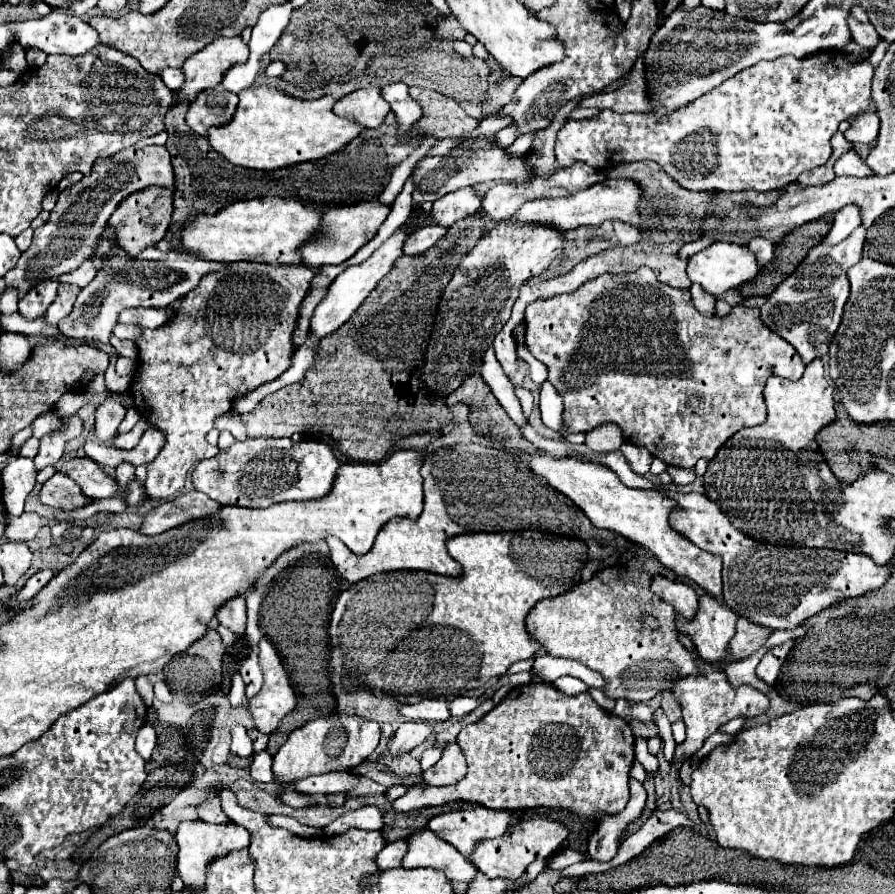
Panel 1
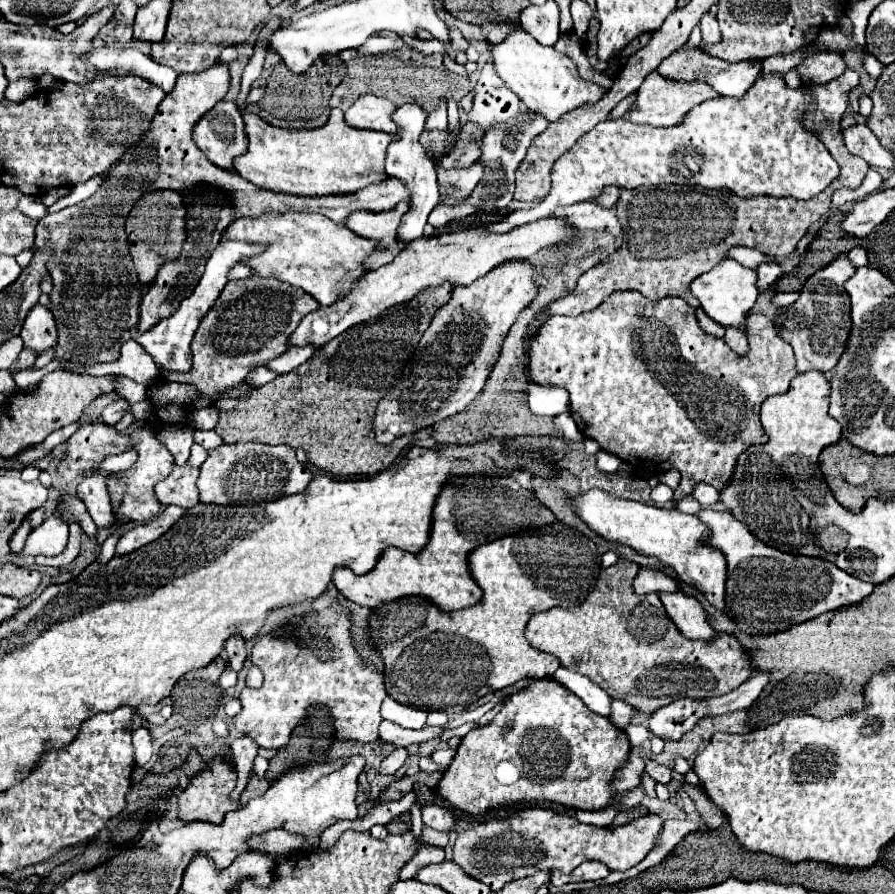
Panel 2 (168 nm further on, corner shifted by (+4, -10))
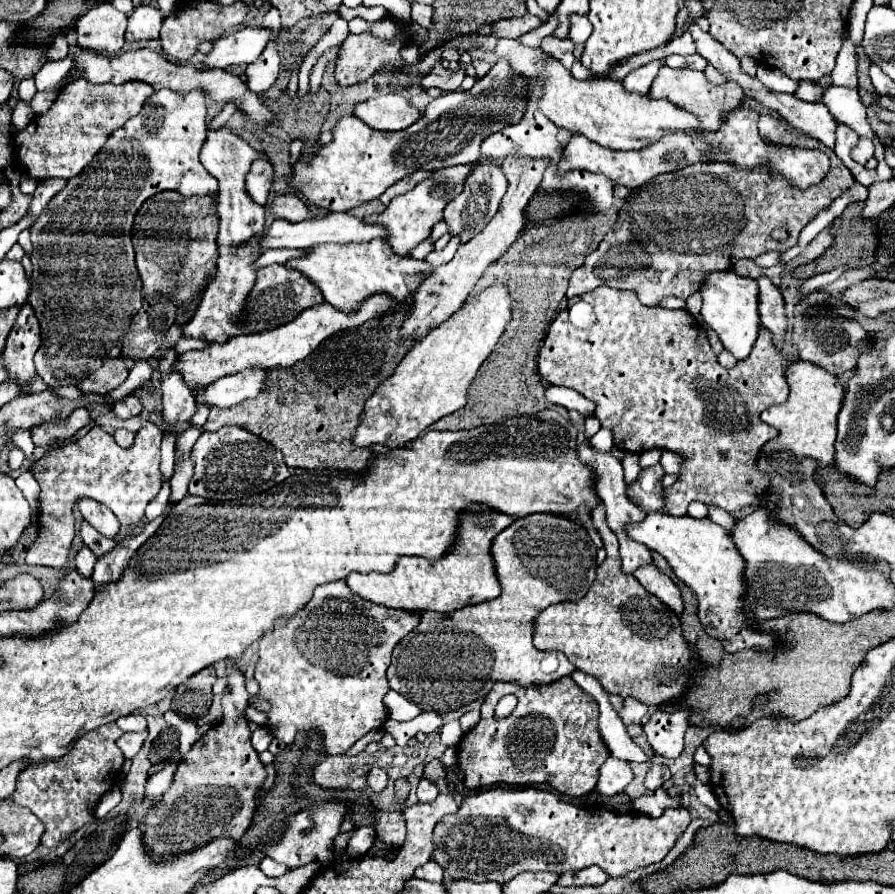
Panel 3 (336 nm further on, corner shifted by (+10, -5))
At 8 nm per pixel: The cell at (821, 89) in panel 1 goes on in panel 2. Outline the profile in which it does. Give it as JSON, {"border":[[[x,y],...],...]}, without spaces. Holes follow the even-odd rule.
{"border":[[[769,75],[757,79],[753,87],[739,99],[735,97],[719,97],[709,99],[697,107],[693,107],[681,125],[677,127],[651,127],[651,125],[635,125],[627,119],[609,119],[599,123],[587,135],[583,135],[573,149],[569,149],[563,159],[559,159],[551,171],[551,193],[537,207],[527,211],[515,211],[499,223],[485,225],[489,233],[507,233],[519,225],[537,221],[541,217],[551,217],[559,205],[573,205],[577,201],[585,201],[597,197],[603,187],[615,185],[623,189],[635,189],[641,185],[661,185],[661,183],[679,183],[679,185],[701,185],[709,189],[727,187],[739,197],[751,195],[773,195],[773,197],[795,197],[795,199],[811,199],[821,193],[833,179],[839,177],[839,165],[825,149],[825,145],[807,133],[801,127],[799,117],[807,109],[811,95],[805,87],[789,89],[783,83],[781,75]]]}

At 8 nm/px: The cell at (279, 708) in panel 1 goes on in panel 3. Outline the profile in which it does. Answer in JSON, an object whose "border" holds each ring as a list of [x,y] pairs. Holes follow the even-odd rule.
{"border":[[[345,580],[321,584],[315,588],[313,598],[293,616],[279,618],[275,628],[269,634],[263,634],[259,640],[259,660],[255,666],[255,680],[261,690],[257,696],[251,696],[249,704],[257,700],[269,702],[267,724],[265,728],[285,744],[295,740],[299,730],[319,728],[325,736],[327,754],[335,756],[347,752],[361,736],[369,730],[383,728],[387,722],[387,710],[383,706],[383,696],[389,690],[385,672],[389,668],[391,650],[395,644],[411,632],[419,622],[419,612],[405,612],[385,608],[373,602],[367,602],[353,594]]]}

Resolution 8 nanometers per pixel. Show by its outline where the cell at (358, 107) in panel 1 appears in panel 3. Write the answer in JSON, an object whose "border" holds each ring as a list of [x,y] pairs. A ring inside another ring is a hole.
{"border":[[[397,92],[377,100],[357,102],[353,114],[375,130],[401,130],[419,118],[419,110]]]}

